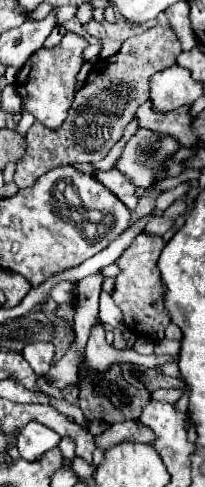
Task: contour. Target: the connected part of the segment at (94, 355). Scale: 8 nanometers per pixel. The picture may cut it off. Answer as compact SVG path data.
M96 323L90 329L90 339L86 343L86 369L90 371L106 371L114 361L120 363L134 363L134 365L146 365L146 367L160 367L164 363L178 361L178 357L168 355L140 355L134 349L118 351L104 339L104 325Z

